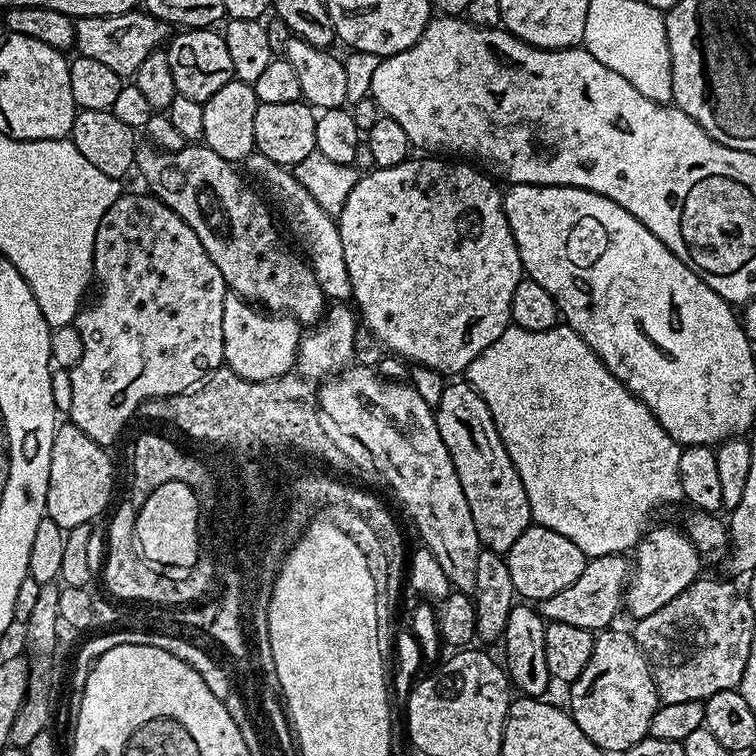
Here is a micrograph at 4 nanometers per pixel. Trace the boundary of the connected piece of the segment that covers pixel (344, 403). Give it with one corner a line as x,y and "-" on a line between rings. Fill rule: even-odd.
349,366
323,381
318,388
318,408
335,433
336,445
344,451
345,457
349,461
352,459
360,468
373,468
392,487
393,494
404,503
405,510
412,515
424,539
421,540
423,547
433,552
451,587
455,591
472,594
482,545
478,530
474,530
474,518
470,514
466,494
462,494
462,482
458,482
458,474
454,470
446,442
442,442
438,434
433,409
422,402
411,383
391,384
368,366

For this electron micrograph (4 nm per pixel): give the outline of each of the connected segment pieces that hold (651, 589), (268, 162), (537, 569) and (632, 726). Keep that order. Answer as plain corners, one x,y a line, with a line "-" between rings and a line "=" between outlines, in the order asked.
653,527
634,549
634,567
630,572
628,590
624,593
624,608
632,615
633,621
662,610
666,602
678,598
686,586
701,579
700,560
702,554
690,542
687,531
676,528
=
259,154
248,157
246,167
272,191
284,220
288,223
290,231
296,235
298,243
304,247
303,255
312,266
312,273
318,278
325,297
332,302
348,302
352,300
352,287
350,286
350,274
346,270
346,254
342,254
342,238
340,237
340,225
314,198
310,190
302,186
299,175
292,176
283,164
275,164
270,158
=
533,523
514,542
514,546
506,553
511,581
516,587
517,597
528,602
539,602
554,598
558,590
566,590
566,586
574,586
578,578
582,578
582,570
586,570
589,557
584,555
570,538
562,538
554,530
=
604,630
596,636
594,654
590,654
590,662
586,670
582,670
582,674
570,685
570,692
572,692
570,714
574,722
578,722
582,734
586,734
586,738
590,738
590,742
598,745
604,753
624,754
648,735
648,727
658,707
658,697
656,683
652,681
652,670
638,642
627,631
612,631

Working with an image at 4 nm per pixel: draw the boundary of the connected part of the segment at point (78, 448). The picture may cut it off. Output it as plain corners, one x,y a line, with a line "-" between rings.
71,422
61,423
54,434
54,446
50,450
50,482
46,494
46,514
62,529
92,524
108,508
112,500
112,460
107,456
105,445
94,442
78,426

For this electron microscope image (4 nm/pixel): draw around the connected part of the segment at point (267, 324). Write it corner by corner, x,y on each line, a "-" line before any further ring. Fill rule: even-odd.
229,294
224,298
222,306
224,364
242,379
269,380
289,375
296,366
301,335
302,325
293,316
265,314
235,294

